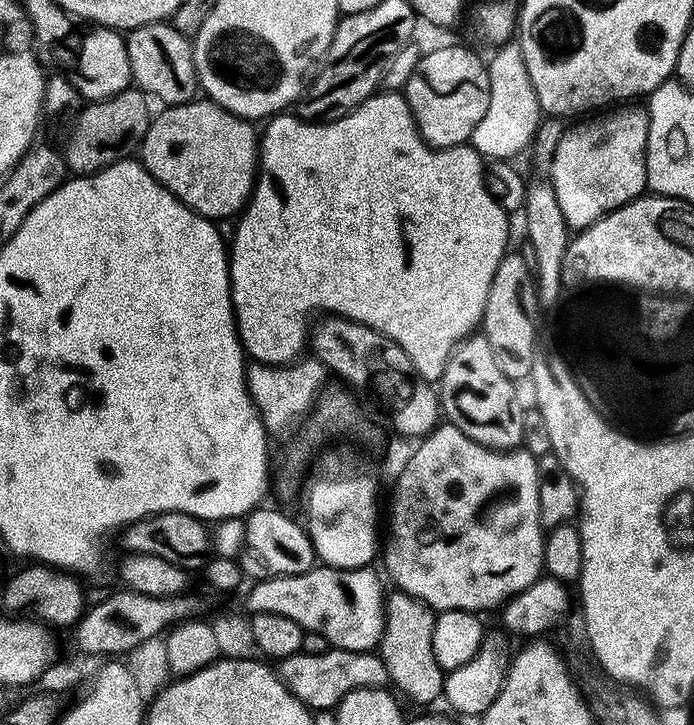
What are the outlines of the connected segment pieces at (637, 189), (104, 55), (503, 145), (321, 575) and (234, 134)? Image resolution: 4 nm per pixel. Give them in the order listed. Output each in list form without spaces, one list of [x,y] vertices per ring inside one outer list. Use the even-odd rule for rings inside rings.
[[[624,106],[621,112],[612,112],[616,110],[608,110],[603,113],[601,120],[592,120],[596,118],[588,118],[585,124],[576,124],[572,129],[565,131],[560,141],[558,142],[557,152],[553,156],[552,164],[552,184],[554,194],[558,200],[558,205],[561,206],[562,214],[565,216],[565,222],[569,229],[579,230],[581,228],[588,228],[594,222],[598,222],[604,216],[611,214],[616,208],[621,208],[622,205],[628,204],[630,201],[636,199],[648,188],[648,171],[646,170],[646,154],[648,153],[648,131],[650,130],[650,122],[648,121],[647,107],[640,106],[640,108],[632,108],[636,106]]]
[[[88,26],[85,29],[84,33],[73,34],[72,48],[68,48],[68,44],[64,40],[54,41],[48,56],[54,63],[65,64],[69,68],[67,71],[70,73],[72,85],[76,87],[77,97],[88,102],[105,100],[124,91],[133,83],[126,39],[114,28]]]
[[[508,42],[494,60],[487,61],[490,74],[490,107],[487,108],[482,122],[474,126],[474,134],[470,141],[471,147],[489,161],[508,162],[524,147],[537,139],[537,129],[542,123],[540,104],[536,101],[534,86],[530,82],[530,74],[526,74],[524,59],[519,47]]]
[[[315,566],[308,572],[294,573],[289,576],[270,577],[267,580],[255,581],[252,589],[244,596],[245,613],[248,614],[282,614],[294,618],[305,632],[322,634],[333,648],[351,652],[370,652],[379,645],[384,633],[384,606],[386,588],[380,585],[378,577],[367,568],[329,568]]]
[[[207,98],[159,109],[148,123],[138,159],[188,208],[213,222],[243,212],[258,171],[258,132],[251,123]]]

